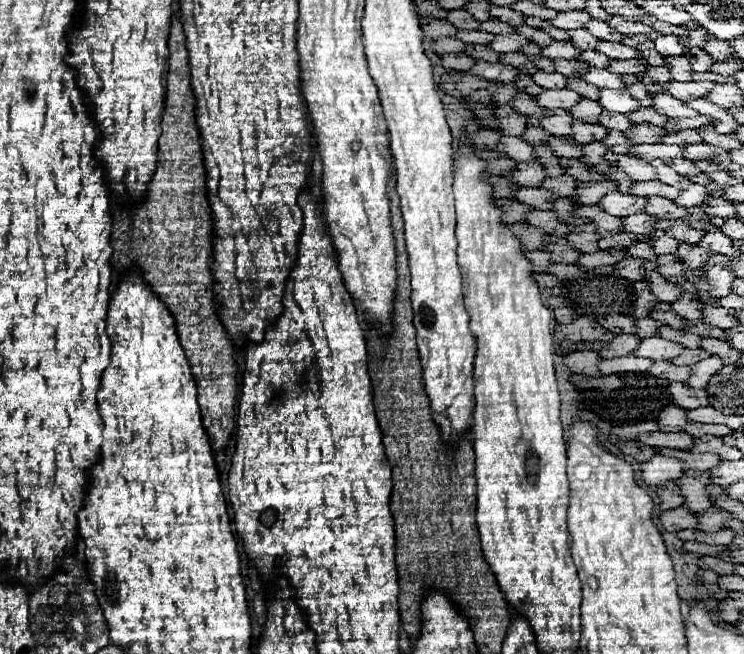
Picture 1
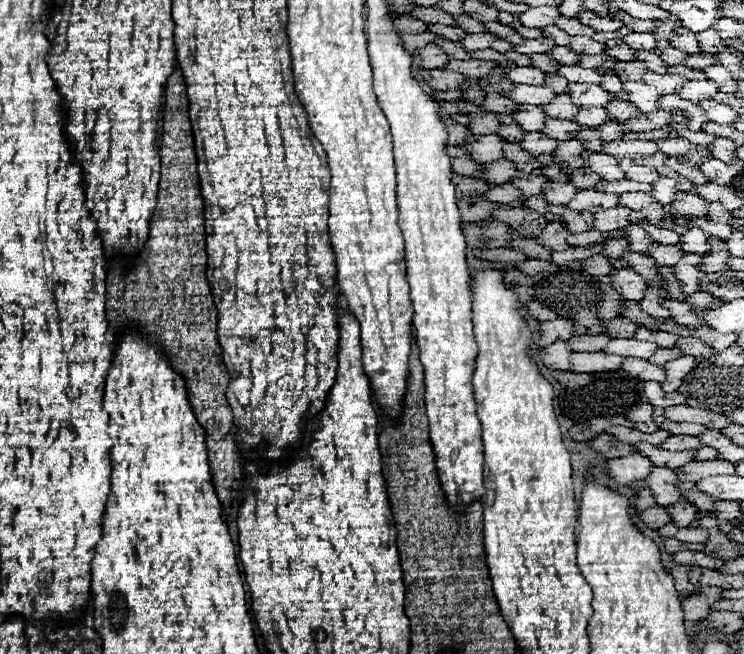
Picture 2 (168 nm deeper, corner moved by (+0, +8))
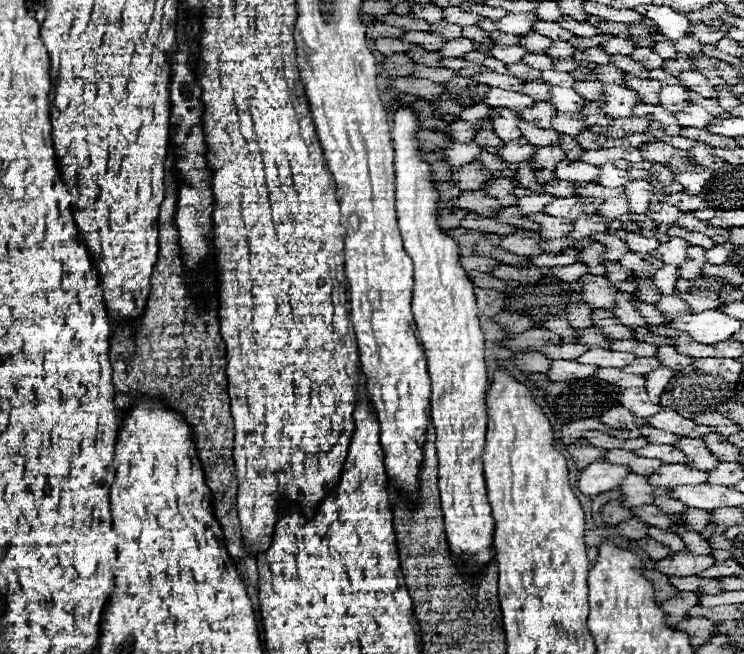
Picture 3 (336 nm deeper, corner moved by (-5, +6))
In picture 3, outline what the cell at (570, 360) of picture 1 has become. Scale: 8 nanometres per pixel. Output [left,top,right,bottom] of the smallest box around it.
[512,353,550,373]

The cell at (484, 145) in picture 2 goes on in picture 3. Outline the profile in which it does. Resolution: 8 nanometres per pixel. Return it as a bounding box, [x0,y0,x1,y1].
[442,143,482,167]

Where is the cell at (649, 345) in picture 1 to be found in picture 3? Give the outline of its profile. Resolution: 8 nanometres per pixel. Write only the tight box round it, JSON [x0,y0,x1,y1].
[576,349,636,367]

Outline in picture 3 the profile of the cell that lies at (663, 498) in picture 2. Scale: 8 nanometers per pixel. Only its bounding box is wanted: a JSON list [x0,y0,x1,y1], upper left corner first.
[618,473,654,507]

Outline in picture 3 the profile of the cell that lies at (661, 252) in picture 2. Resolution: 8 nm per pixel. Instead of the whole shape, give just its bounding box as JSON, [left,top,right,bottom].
[618,253,662,277]

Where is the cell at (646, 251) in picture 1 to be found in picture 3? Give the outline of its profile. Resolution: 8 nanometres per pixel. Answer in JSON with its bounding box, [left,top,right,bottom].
[578,243,604,267]

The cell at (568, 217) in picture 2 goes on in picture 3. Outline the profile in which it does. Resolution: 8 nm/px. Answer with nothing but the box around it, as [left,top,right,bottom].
[528,213,572,239]

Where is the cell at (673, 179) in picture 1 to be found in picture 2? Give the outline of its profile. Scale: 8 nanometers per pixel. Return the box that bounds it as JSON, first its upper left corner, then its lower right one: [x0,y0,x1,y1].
[619,159,659,183]

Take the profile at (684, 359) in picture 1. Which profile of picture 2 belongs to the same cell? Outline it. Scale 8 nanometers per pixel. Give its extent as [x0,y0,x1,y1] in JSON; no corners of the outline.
[649,347,683,365]

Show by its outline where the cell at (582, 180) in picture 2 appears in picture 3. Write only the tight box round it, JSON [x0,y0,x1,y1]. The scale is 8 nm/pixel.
[544,179,574,197]

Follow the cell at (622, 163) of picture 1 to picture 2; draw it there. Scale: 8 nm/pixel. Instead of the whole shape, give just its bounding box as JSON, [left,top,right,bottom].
[585,151,625,181]

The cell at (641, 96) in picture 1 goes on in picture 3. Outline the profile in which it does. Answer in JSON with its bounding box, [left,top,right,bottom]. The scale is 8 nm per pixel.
[574,81,602,95]

